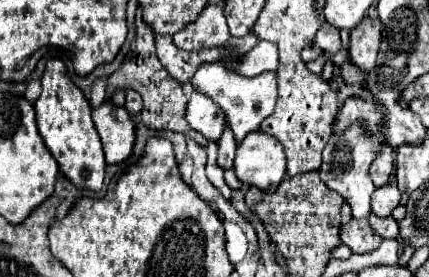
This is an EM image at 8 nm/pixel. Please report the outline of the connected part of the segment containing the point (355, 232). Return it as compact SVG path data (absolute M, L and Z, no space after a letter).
M352 219L348 225L342 225L342 231L340 231L340 239L344 245L348 245L352 249L352 253L372 253L374 249L380 247L382 239L380 235L376 235L370 225L368 225L368 219L364 221L356 221Z

